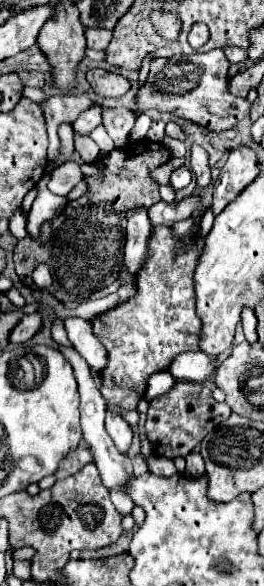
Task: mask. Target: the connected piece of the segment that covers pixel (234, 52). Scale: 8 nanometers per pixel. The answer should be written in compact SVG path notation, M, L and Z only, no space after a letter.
M227 45L227 47L223 47L223 51L225 51L225 55L227 55L227 59L229 59L231 63L241 63L241 61L247 59L247 49L243 49L243 47Z

